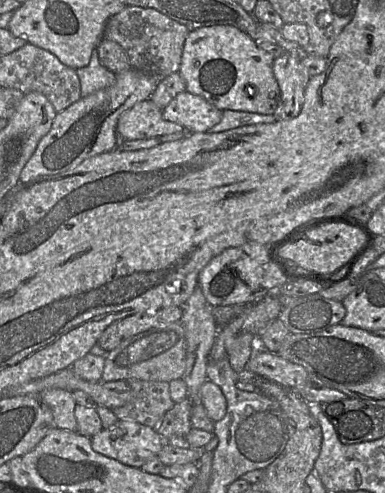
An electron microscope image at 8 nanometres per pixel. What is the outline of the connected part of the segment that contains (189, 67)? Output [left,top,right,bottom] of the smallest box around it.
[179,25,280,114]

